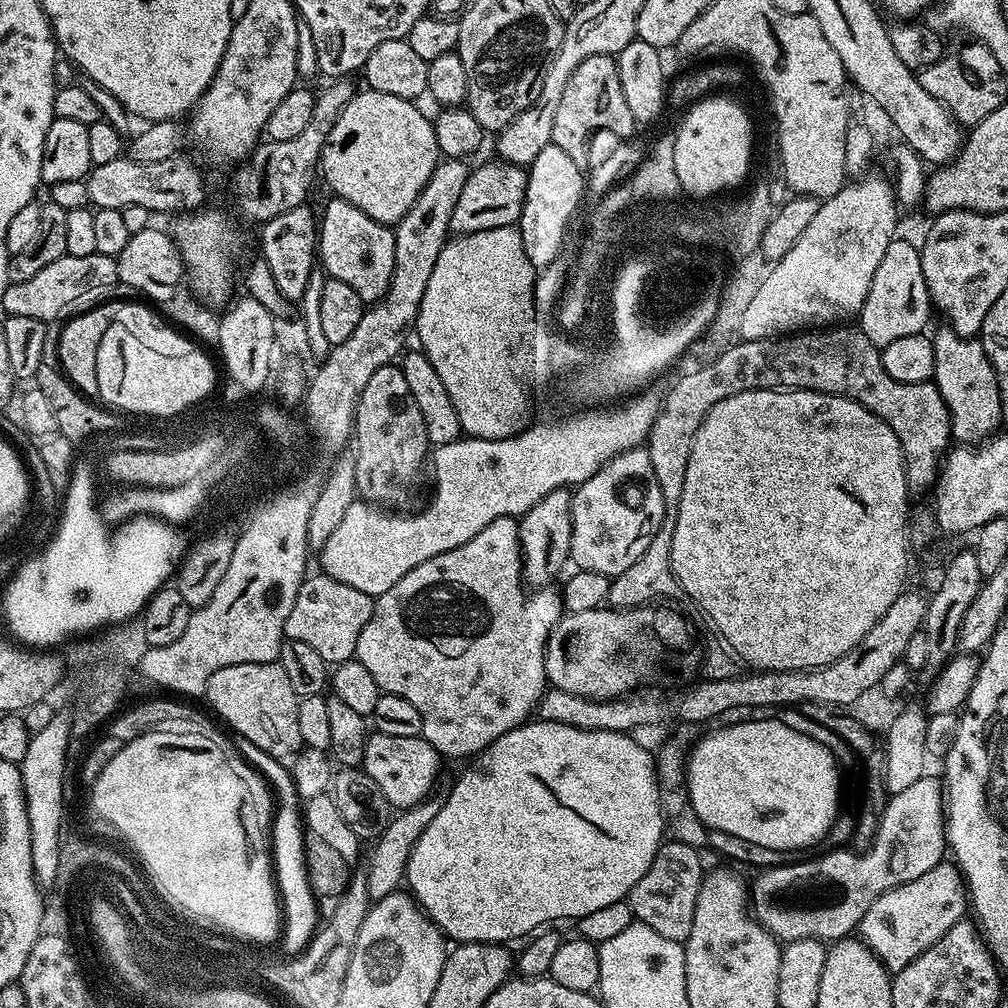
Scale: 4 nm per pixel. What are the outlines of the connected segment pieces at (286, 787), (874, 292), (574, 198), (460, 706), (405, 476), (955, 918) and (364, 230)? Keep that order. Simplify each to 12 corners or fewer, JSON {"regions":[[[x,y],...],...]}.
{"regions":[[[277,757],[248,760],[276,795],[270,855],[289,954],[313,943],[318,900],[304,867],[302,799]],[[893,238],[858,327],[883,350],[927,329],[920,248]],[[548,144],[527,169],[518,227],[537,270],[586,196],[581,165]],[[499,516],[375,597],[355,659],[441,757],[537,711],[565,615]],[[399,363],[356,403],[356,486],[403,507],[430,445]],[[960,869],[886,890],[859,939],[895,974],[965,919]],[[329,199],[318,260],[365,302],[394,274],[395,231]]]}

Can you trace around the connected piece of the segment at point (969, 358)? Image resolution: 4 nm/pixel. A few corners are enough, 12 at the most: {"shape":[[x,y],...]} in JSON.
{"shape":[[934,332],[932,380],[952,439],[1002,428],[994,366],[979,339]]}

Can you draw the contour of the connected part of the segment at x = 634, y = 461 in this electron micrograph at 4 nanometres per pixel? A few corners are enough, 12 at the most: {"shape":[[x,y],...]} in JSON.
{"shape":[[647,447],[572,492],[570,560],[621,576],[654,542],[664,499]]}

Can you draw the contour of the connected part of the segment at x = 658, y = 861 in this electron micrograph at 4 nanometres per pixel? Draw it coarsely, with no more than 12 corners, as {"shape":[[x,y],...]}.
{"shape":[[661,843],[627,894],[633,917],[683,944],[706,875],[697,849]]}

